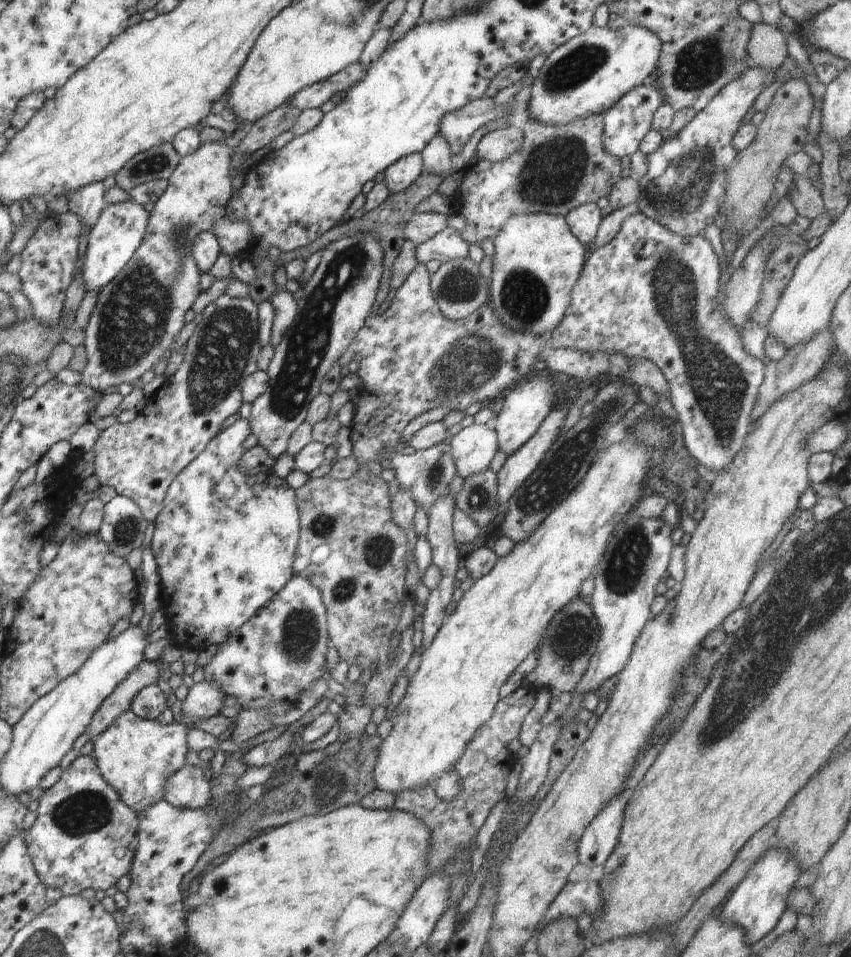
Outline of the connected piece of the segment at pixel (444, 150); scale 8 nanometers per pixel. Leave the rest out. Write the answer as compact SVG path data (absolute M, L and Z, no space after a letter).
M435 136L421 152L423 160L423 172L446 179L452 174L451 147L442 136Z

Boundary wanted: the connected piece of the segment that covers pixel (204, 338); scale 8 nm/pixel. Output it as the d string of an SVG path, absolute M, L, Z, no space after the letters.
M226 293L209 304L202 313L202 320L187 340L184 360L176 373L168 378L145 402L144 409L128 424L114 423L99 432L93 451L95 454L95 475L101 485L112 486L118 495L133 500L142 511L147 524L155 522L165 499L170 483L198 454L202 454L207 444L220 432L226 418L238 414L243 404L244 381L256 372L256 362L260 358L258 343L257 304L246 297L237 299Z

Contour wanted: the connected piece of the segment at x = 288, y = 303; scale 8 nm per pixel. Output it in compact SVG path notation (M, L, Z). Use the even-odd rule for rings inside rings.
M285 288L277 292L275 289L273 298L269 300L274 307L275 317L272 325L270 344L276 348L288 333L294 318L298 314L297 302L294 300L292 293Z

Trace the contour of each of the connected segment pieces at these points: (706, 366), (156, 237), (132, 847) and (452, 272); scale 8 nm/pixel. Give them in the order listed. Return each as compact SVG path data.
M642 213L628 215L618 229L618 234L604 246L594 249L594 252L586 258L582 267L581 275L578 277L573 291L570 293L569 307L566 308L565 316L548 334L547 346L555 349L573 348L588 351L604 351L607 356L613 352L624 354L626 358L636 357L644 360L650 359L662 371L668 383L670 400L677 412L677 422L682 426L683 440L688 446L690 456L694 456L698 462L702 462L706 468L711 468L714 472L726 468L727 464L737 455L742 448L744 437L751 429L749 422L750 412L757 402L760 385L765 379L765 364L758 358L750 355L742 345L742 338L737 328L725 318L725 314L718 302L717 293L720 292L720 270L718 258L712 246L704 236L683 237L670 232L662 223L656 222Z
M221 140L206 143L191 155L181 157L172 176L167 180L166 190L149 212L146 232L138 250L129 263L110 281L97 296L89 322L83 330L83 345L87 363L82 369L82 382L97 391L104 391L122 383L134 385L147 370L152 370L168 356L170 347L186 322L184 314L201 292L201 272L193 257L193 246L197 236L204 231L211 233L217 220L225 216L226 205L231 197L232 149Z
M92 755L75 758L68 768L62 770L60 779L46 789L38 801L36 820L23 839L36 874L46 890L59 888L64 897L80 895L86 888L105 891L129 874L138 846L139 817L102 778Z
M462 257L443 262L434 274L431 274L430 286L434 300L440 309L442 316L448 320L460 320L466 318L470 313L477 311L477 308L488 304L489 280L484 278L478 271L478 263L470 257Z

